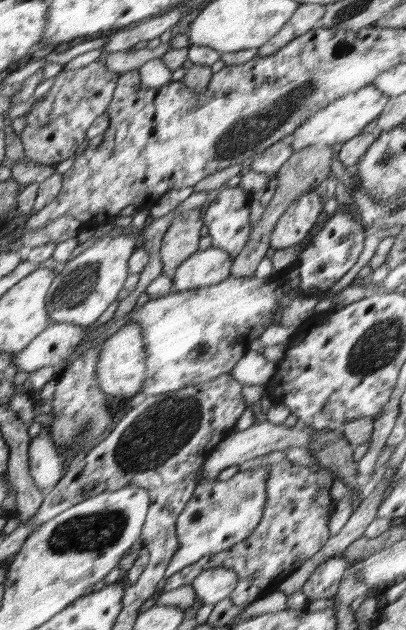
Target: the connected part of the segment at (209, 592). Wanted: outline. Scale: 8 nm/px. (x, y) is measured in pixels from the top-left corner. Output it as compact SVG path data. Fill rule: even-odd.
M224 567L201 571L192 581L197 599L204 604L213 604L229 598L238 584L238 575Z

